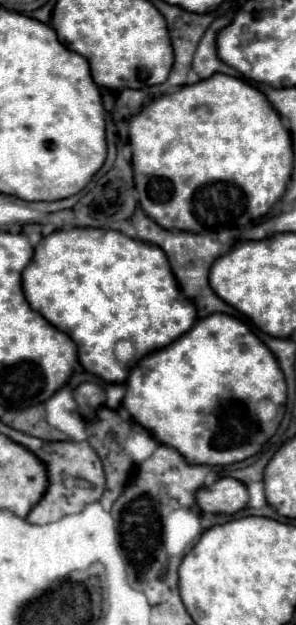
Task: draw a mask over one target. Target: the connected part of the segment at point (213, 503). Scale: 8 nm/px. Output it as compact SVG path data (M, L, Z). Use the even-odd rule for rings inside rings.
M231 477L217 479L211 487L201 487L195 493L195 501L205 513L237 513L247 501L247 487Z

